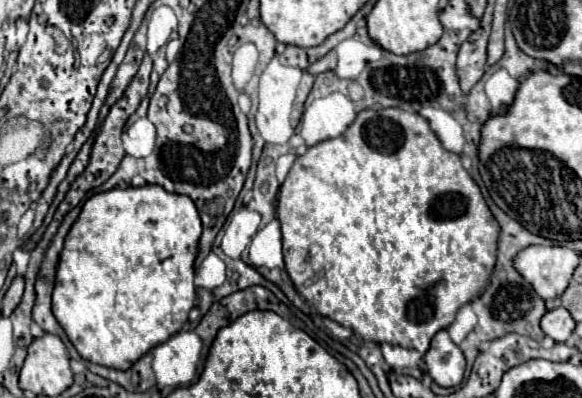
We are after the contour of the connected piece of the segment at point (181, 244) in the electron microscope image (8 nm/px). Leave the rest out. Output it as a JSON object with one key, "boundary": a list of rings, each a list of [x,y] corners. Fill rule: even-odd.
{"boundary":[[[151,183],[91,195],[65,237],[51,307],[77,353],[91,363],[127,371],[149,349],[175,335],[195,305],[193,261],[199,237],[201,219],[187,195],[169,193]]]}

